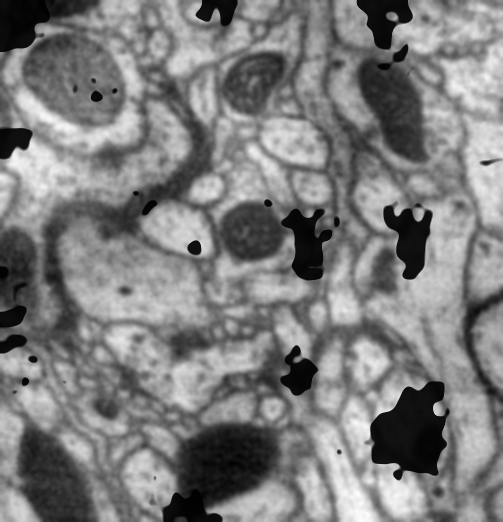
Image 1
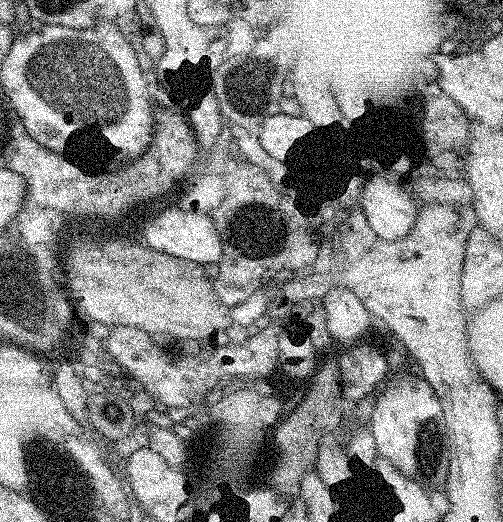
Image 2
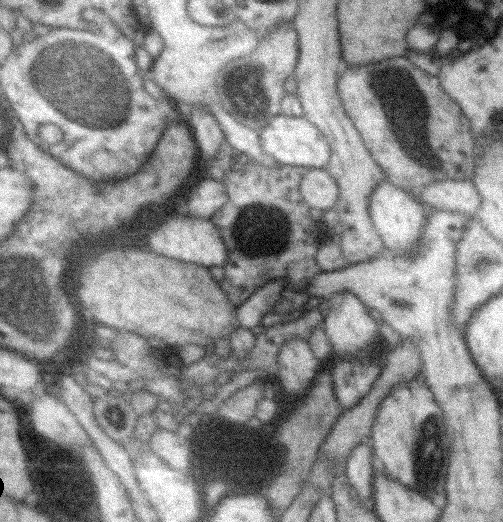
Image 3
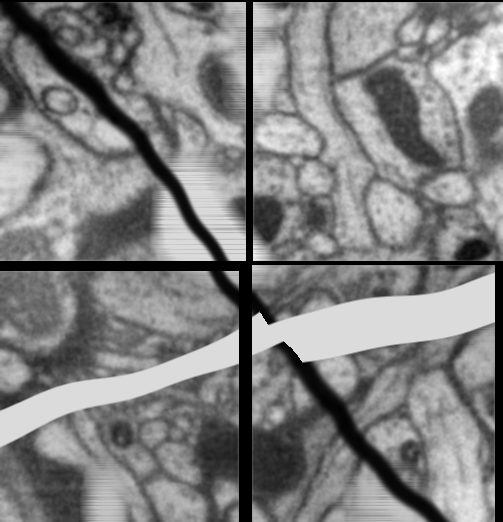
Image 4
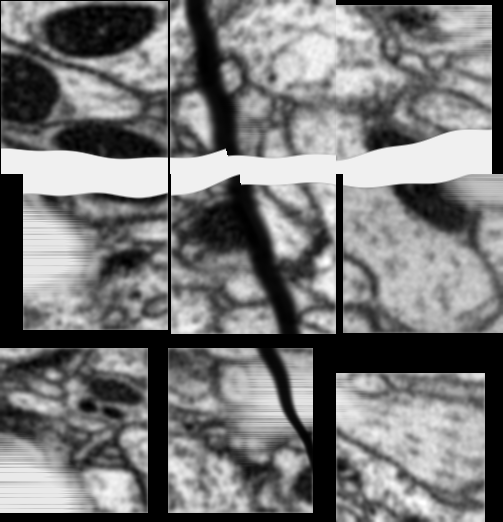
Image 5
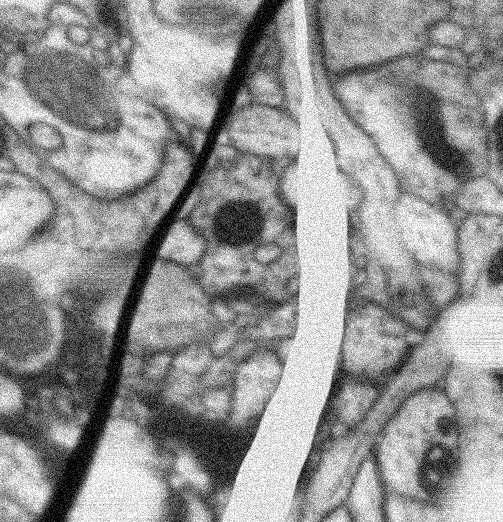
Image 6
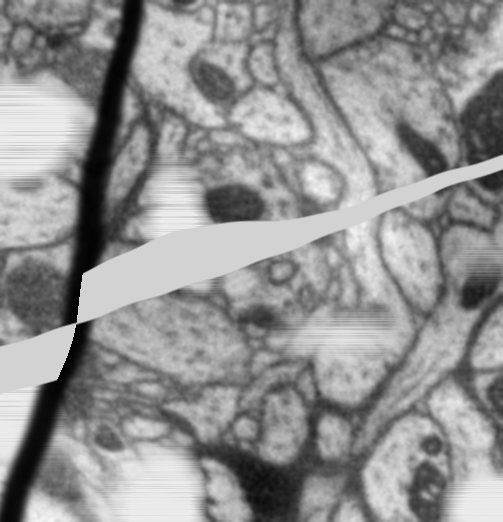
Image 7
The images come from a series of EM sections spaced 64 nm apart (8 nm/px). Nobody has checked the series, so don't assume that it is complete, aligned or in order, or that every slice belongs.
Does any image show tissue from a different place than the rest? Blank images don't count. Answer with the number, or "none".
5

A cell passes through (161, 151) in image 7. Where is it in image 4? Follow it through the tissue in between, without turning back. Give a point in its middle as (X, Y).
(192, 135)

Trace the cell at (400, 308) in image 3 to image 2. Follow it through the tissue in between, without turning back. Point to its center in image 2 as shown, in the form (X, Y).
(415, 285)

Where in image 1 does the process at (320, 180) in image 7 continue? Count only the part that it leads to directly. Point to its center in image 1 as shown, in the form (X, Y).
(314, 188)

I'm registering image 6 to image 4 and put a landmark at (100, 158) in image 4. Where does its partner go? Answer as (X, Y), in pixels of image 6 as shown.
(97, 197)

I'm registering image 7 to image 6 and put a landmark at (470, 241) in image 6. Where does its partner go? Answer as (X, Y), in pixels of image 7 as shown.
(450, 256)

